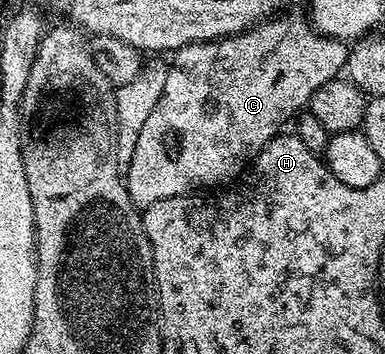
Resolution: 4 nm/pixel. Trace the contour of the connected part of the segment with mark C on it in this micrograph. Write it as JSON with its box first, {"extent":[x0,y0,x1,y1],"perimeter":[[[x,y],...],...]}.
{"extent":[126,18,350,208],"perimeter":[[[300,18],[276,21],[261,20],[246,34],[260,42],[261,52],[280,62],[280,66],[236,66],[237,39],[232,36],[217,38],[214,42],[195,42],[175,51],[173,58],[176,59],[168,66],[166,88],[158,104],[154,104],[154,112],[146,116],[138,144],[134,144],[134,156],[126,162],[128,195],[137,208],[147,208],[158,200],[179,194],[220,188],[231,178],[239,179],[262,147],[311,103],[314,92],[332,78],[341,77],[348,65],[350,46],[347,41],[317,32],[305,19],[305,23]]]}

